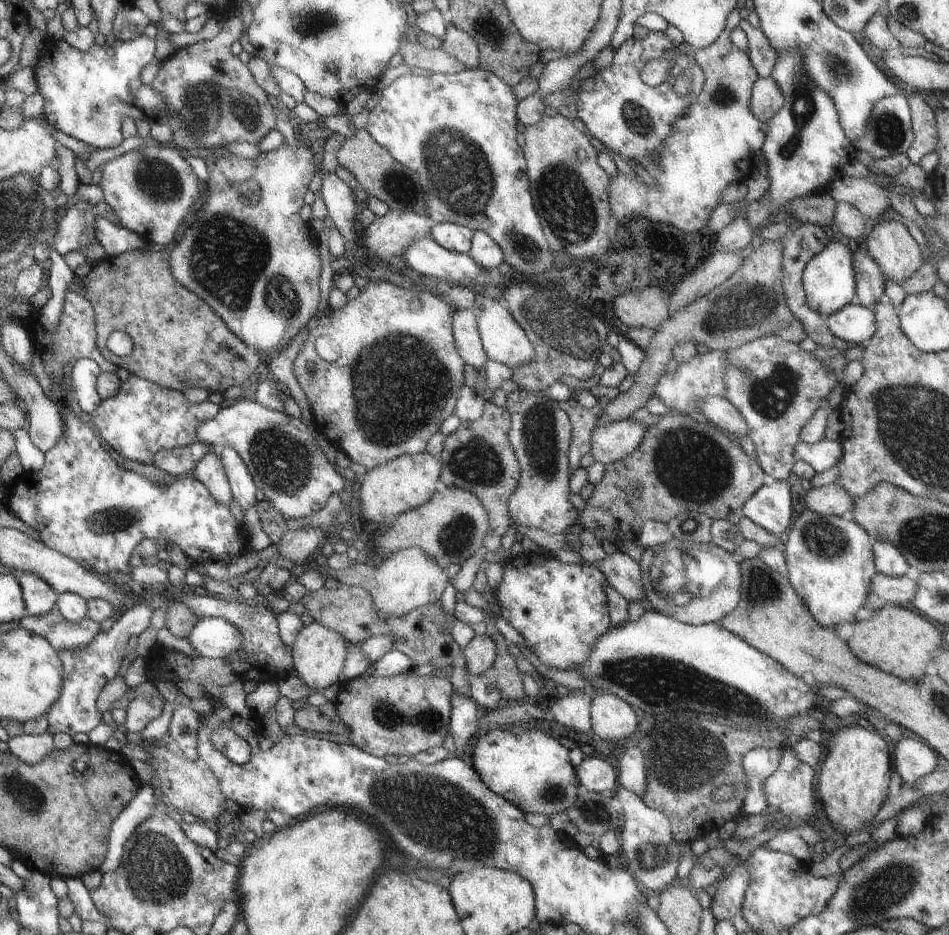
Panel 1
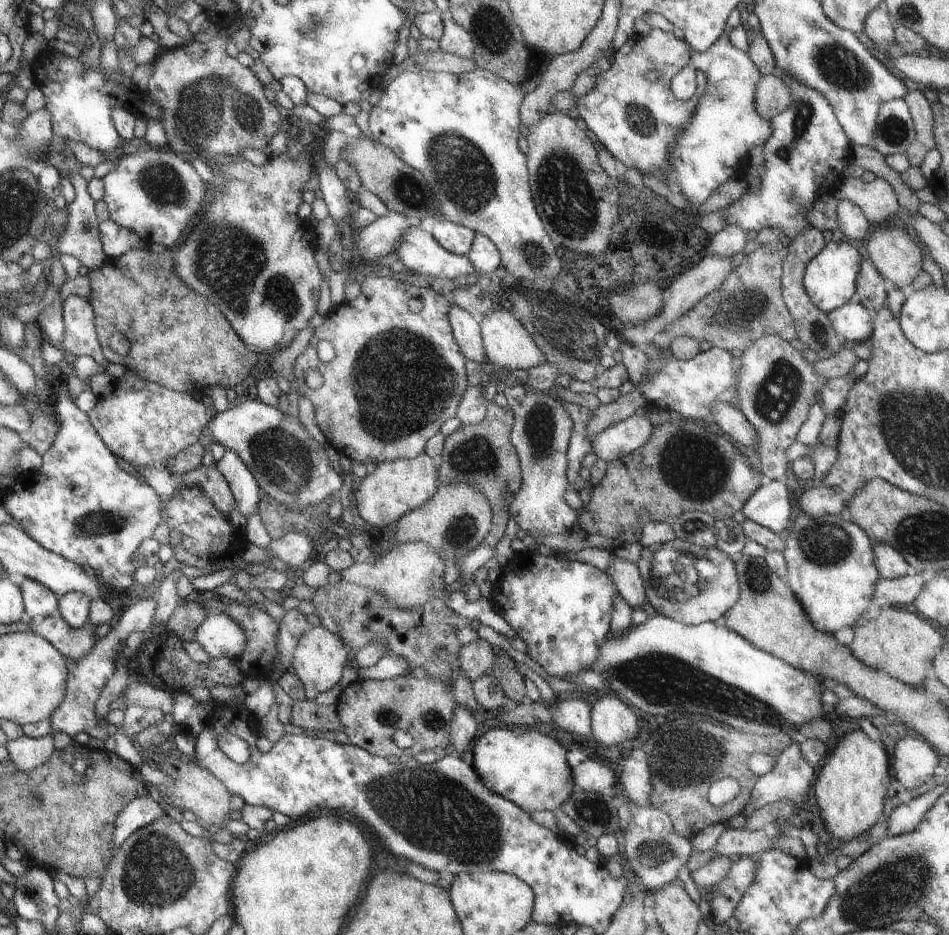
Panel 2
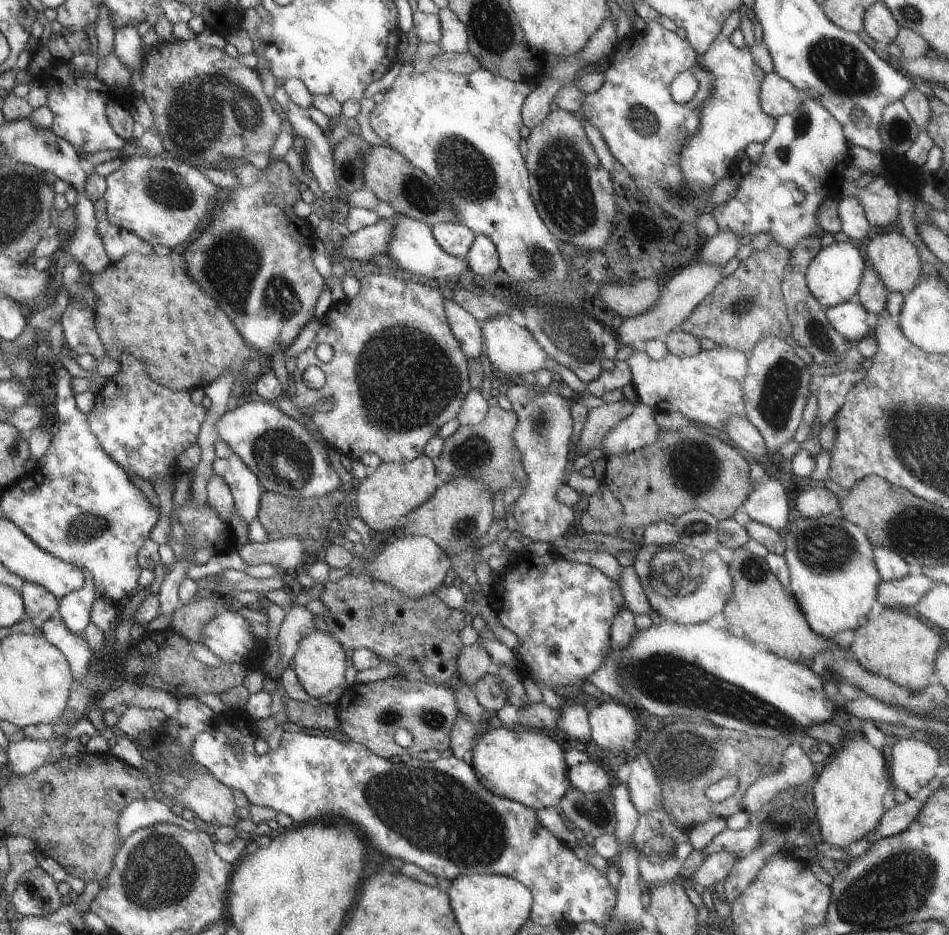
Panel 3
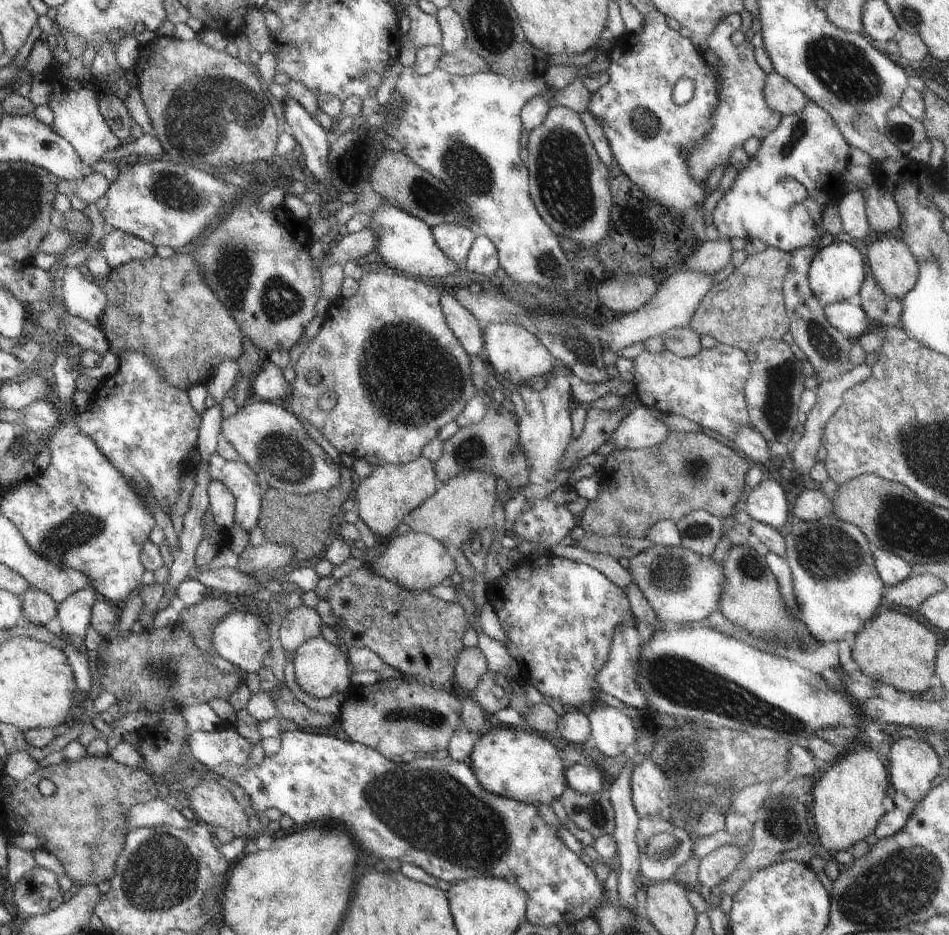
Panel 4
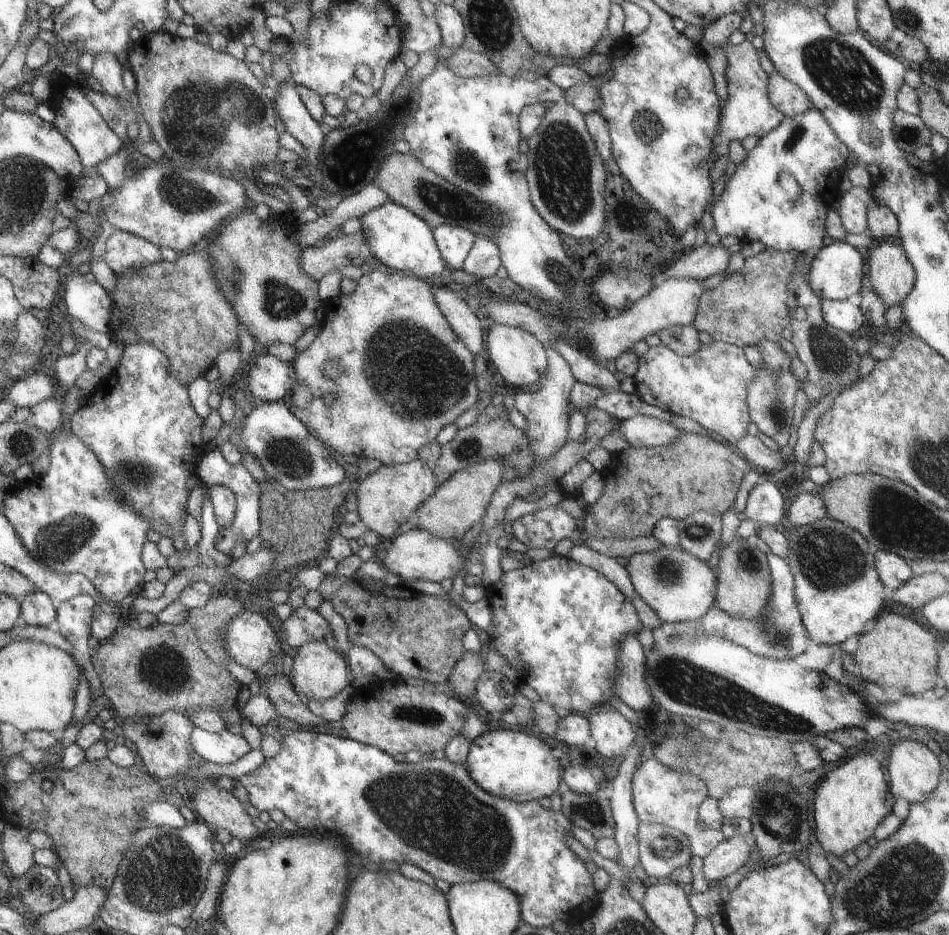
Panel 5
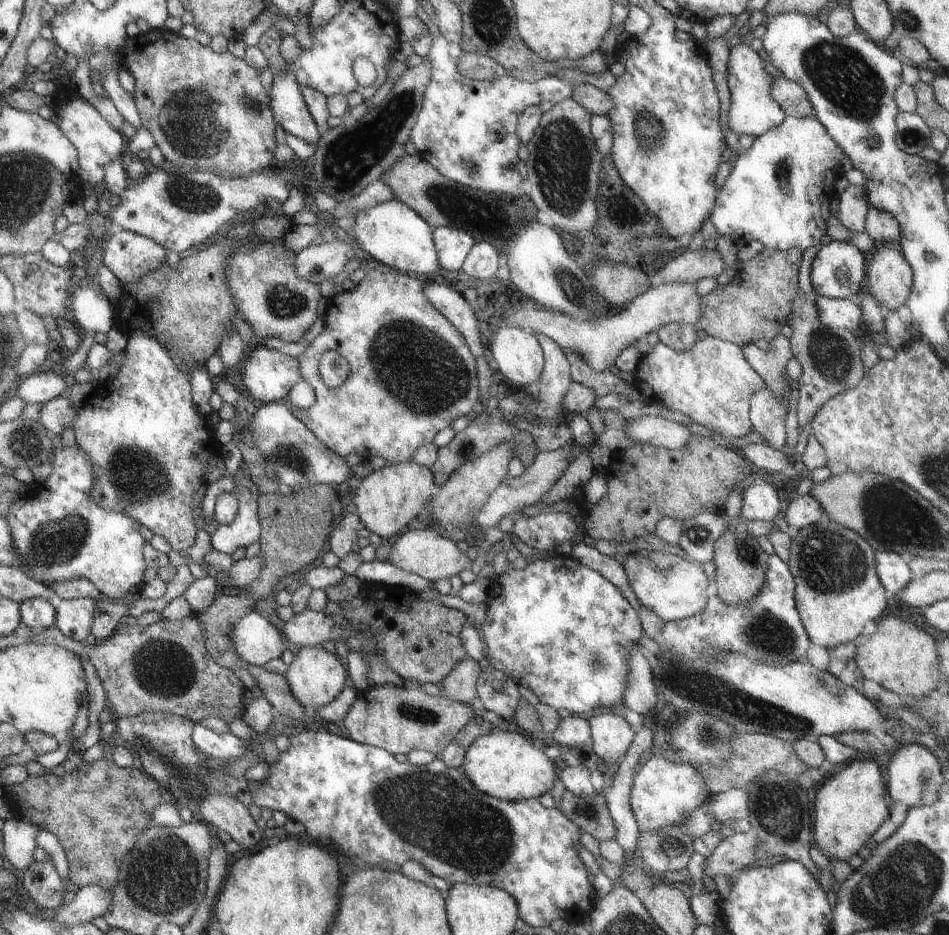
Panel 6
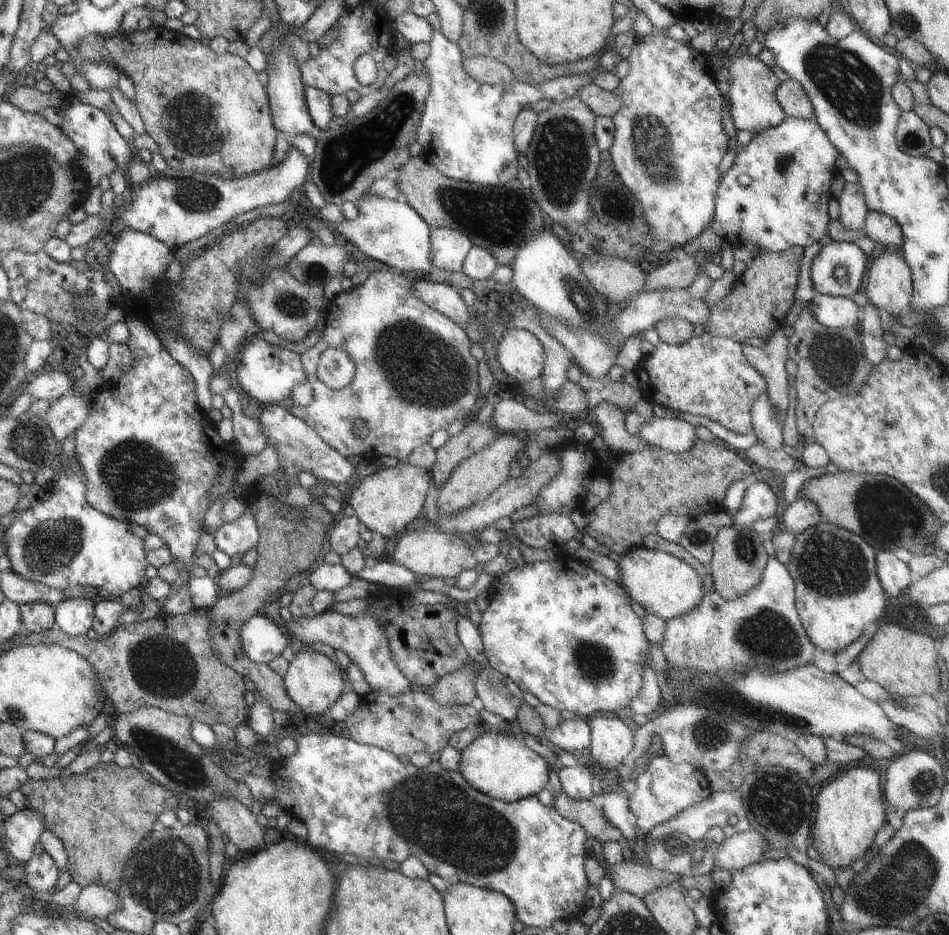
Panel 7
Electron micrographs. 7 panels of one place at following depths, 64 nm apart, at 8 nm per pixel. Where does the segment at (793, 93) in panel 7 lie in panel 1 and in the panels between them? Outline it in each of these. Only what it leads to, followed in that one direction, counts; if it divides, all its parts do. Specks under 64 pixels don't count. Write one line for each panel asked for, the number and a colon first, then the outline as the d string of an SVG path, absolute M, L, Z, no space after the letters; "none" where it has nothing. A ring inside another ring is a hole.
1: M771 76L755 80L755 84L751 88L749 110L753 112L753 116L757 120L761 120L761 122L767 124L767 120L771 116L775 116L783 104L785 104L783 92L781 92L779 84Z
2: M775 74L761 76L755 86L755 112L765 120L773 120L773 116L787 110L789 104L791 88L787 88L787 82Z
3: M771 72L761 82L759 102L761 102L761 110L765 114L779 118L779 116L795 112L801 106L803 98L801 98L801 92L791 82L783 80L779 74Z
4: M777 72L767 74L763 96L767 106L773 112L779 112L779 116L793 116L801 112L809 102L807 96L797 86L793 86L789 80L779 76Z
5: M773 72L769 76L769 84L767 84L767 98L769 102L785 114L785 118L793 118L799 116L803 112L807 112L811 108L811 102L807 98L807 94L793 82L785 80L781 74Z
6: M775 78L771 86L771 98L779 104L779 108L785 112L787 118L805 118L811 116L811 102L803 90L803 86L787 80L787 78Z

